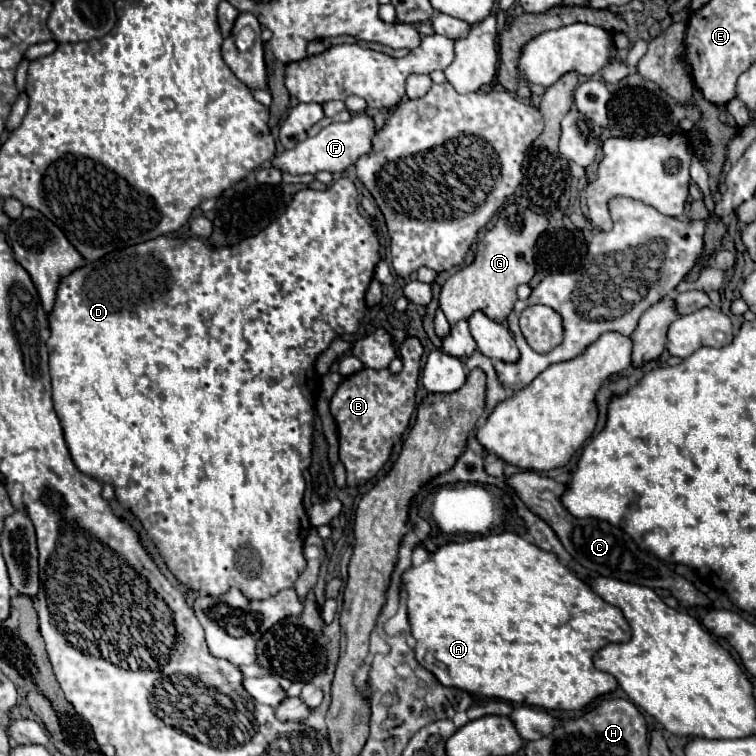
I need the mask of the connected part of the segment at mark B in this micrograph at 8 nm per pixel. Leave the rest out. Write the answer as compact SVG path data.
M406 337L400 345L400 359L404 363L400 373L392 373L390 369L360 369L358 373L346 377L342 385L338 387L336 395L330 401L330 411L338 427L338 441L340 441L340 461L346 467L348 485L358 487L366 485L390 459L392 447L400 441L402 433L408 429L412 411L416 407L416 387L418 387L418 375L420 375L420 359L422 359L422 343L418 337Z

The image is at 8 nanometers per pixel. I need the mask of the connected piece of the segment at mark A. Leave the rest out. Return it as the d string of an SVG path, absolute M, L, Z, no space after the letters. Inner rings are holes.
M500 533L500 535L488 535L488 537L474 537L468 539L464 543L450 543L440 547L436 553L432 553L432 557L418 565L418 567L410 567L404 575L402 575L404 587L408 591L408 619L410 619L410 633L416 639L416 661L420 665L424 665L428 671L432 671L438 681L446 687L458 687L464 689L472 695L484 695L484 697L492 697L492 699L502 699L508 703L524 703L524 705L534 705L534 707L542 707L548 711L560 711L560 713L568 713L568 711L582 711L584 707L588 707L596 697L608 695L612 691L616 691L618 683L610 673L602 673L594 667L594 655L600 651L600 647L604 647L606 643L622 643L630 639L630 625L626 623L622 611L614 605L608 605L606 601L602 601L584 581L580 581L576 577L574 571L570 571L568 567L564 567L558 559L556 553L552 551L544 551L538 545L526 541L524 537L516 535L516 533ZM432 651L438 663L428 663L424 657L426 653Z

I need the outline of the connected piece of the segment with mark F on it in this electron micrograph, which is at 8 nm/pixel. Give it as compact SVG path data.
M354 113L346 123L330 123L324 127L316 137L308 137L294 149L288 149L274 157L272 165L280 171L288 173L316 173L316 171L330 171L342 173L350 165L354 165L362 155L368 155L372 149L372 137L376 135L374 119L368 113Z

